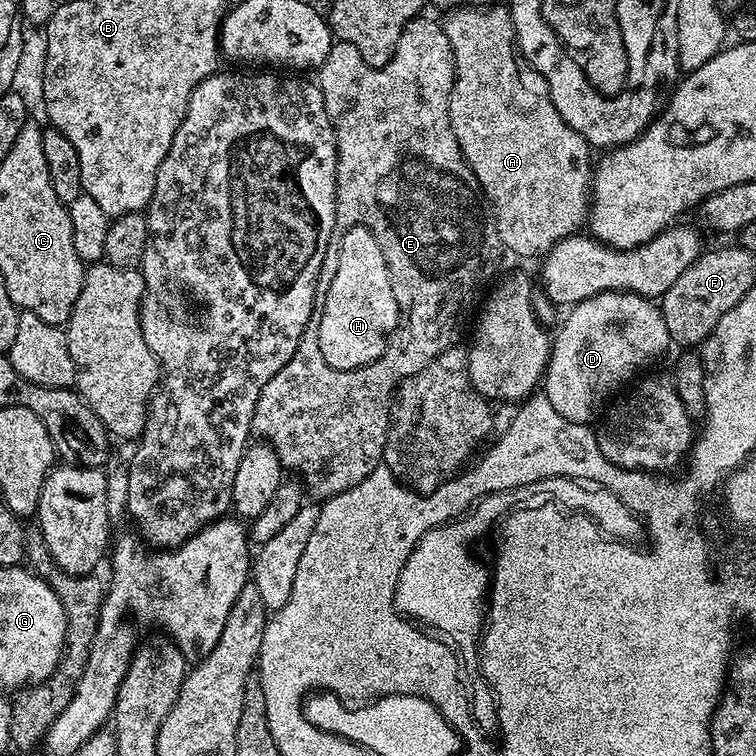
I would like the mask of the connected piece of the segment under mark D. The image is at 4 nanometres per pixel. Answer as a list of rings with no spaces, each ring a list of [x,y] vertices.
[[[600,292],[573,304],[559,328],[560,333],[550,344],[542,392],[562,418],[575,424],[591,425],[592,415],[611,392],[618,391],[624,383],[627,385],[639,368],[646,367],[670,348],[659,307],[649,297],[634,292]]]

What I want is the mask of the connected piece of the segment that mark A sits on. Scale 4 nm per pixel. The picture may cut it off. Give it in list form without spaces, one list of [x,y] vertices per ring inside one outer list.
[[[488,2],[485,3],[483,8],[457,8],[449,11],[445,16],[448,17],[443,17],[442,20],[444,33],[446,38],[450,38],[450,46],[454,54],[454,66],[456,67],[456,77],[454,78],[454,86],[450,94],[450,122],[452,123],[454,134],[458,138],[458,146],[462,150],[464,161],[468,163],[470,170],[474,170],[474,174],[480,183],[480,189],[484,192],[484,199],[490,205],[492,215],[496,217],[498,238],[501,245],[507,251],[509,248],[516,256],[543,257],[544,253],[549,252],[562,238],[577,235],[583,229],[580,227],[583,224],[585,227],[586,221],[589,219],[592,177],[594,175],[594,168],[590,160],[588,164],[590,145],[587,140],[582,138],[582,134],[578,134],[564,121],[562,114],[558,114],[558,110],[550,98],[548,84],[542,78],[542,74],[539,70],[533,68],[528,63],[527,58],[520,52],[520,46],[516,43],[516,31],[514,30],[512,13],[507,3],[492,4],[492,2]]]

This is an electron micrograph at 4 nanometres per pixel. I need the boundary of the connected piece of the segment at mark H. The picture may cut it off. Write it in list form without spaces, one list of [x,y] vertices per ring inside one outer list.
[[[366,227],[347,228],[341,236],[336,268],[322,298],[316,329],[323,360],[335,369],[356,369],[385,352],[389,337],[399,327],[399,308],[377,239]]]

